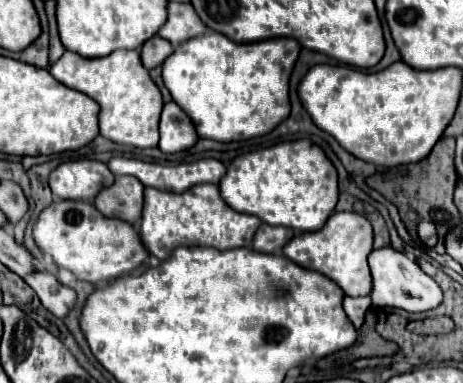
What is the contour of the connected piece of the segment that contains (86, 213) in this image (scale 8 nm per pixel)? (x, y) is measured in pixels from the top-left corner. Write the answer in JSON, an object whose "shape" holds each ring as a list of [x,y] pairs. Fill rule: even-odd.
{"shape":[[[75,200],[53,202],[39,214],[33,226],[33,240],[39,246],[39,250],[43,254],[49,254],[59,268],[67,268],[69,272],[75,274],[75,278],[91,284],[119,278],[121,274],[127,274],[133,268],[137,268],[147,258],[147,252],[135,228],[127,222],[123,224],[119,220],[105,218],[103,214],[99,214],[99,210],[95,210],[91,202]],[[71,210],[81,214],[83,224],[67,222],[67,212]]]}

